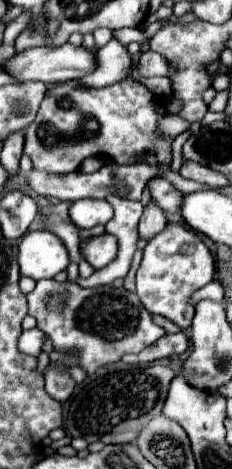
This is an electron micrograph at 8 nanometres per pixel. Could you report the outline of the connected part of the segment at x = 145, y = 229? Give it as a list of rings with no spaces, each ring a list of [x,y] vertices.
[[[150,202],[150,204],[144,208],[144,214],[142,214],[140,224],[138,224],[140,238],[150,242],[150,240],[152,240],[154,236],[158,236],[164,228],[166,228],[166,216],[164,216],[164,212],[162,212],[154,202]]]

